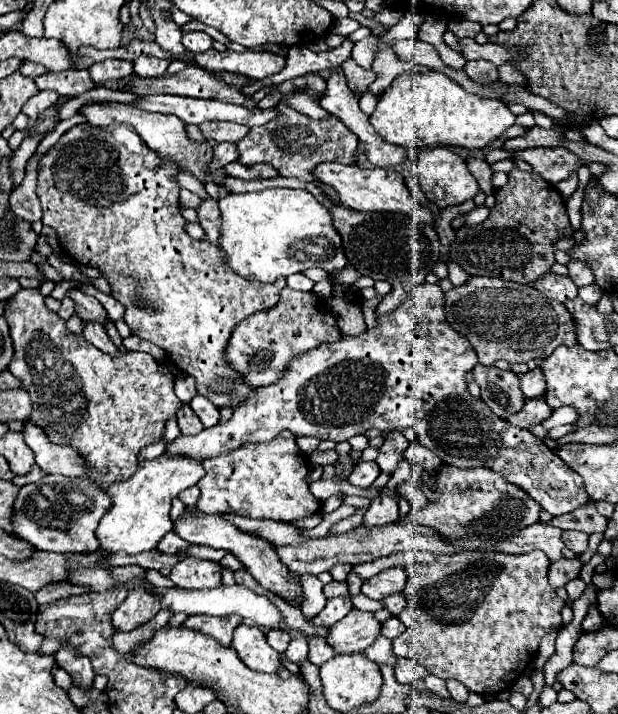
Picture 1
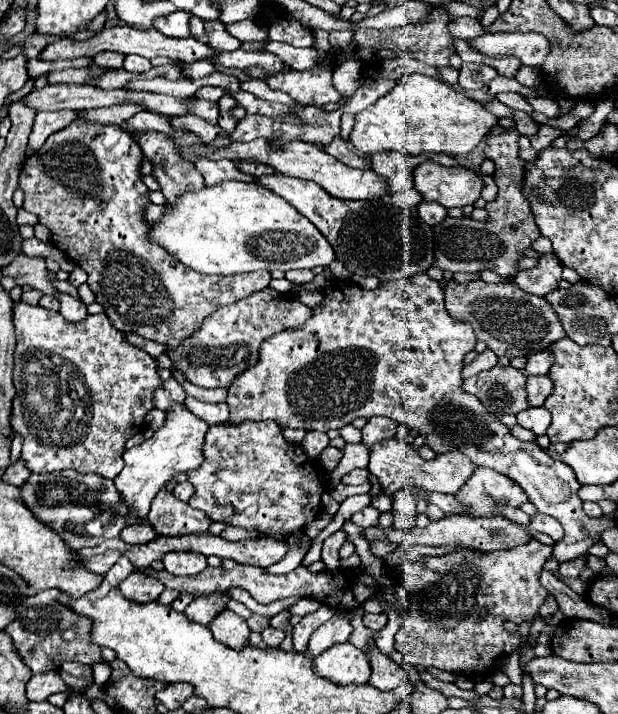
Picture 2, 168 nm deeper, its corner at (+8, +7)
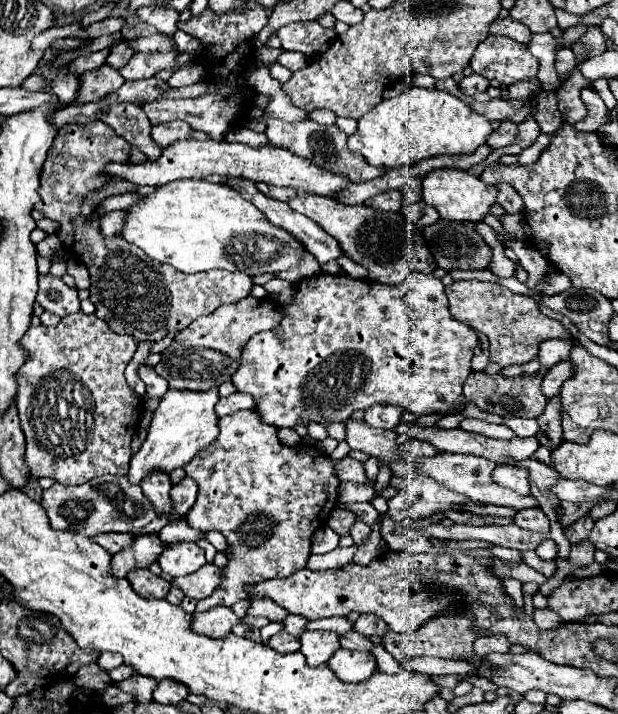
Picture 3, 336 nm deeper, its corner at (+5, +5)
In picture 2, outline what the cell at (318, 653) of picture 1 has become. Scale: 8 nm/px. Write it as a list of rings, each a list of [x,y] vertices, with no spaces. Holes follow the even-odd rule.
[[[321,606],[317,612],[307,614],[299,624],[295,624],[295,626],[293,626],[293,646],[295,646],[295,650],[301,652],[301,654],[307,654],[307,644],[309,644],[311,634],[313,634],[325,620],[329,620],[333,614],[335,614],[335,608],[331,608],[331,606]]]

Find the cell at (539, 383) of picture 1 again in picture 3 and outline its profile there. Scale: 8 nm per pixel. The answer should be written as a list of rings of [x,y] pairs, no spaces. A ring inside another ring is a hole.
[[[552,338],[552,340],[542,342],[540,354],[538,354],[540,364],[552,368],[554,364],[558,364],[558,362],[562,362],[562,360],[566,360],[570,356],[572,346],[574,346],[572,338]]]

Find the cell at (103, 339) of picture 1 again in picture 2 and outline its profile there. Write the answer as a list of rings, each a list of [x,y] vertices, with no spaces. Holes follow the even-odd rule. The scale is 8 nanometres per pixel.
[[[59,294],[57,298],[59,298],[59,302],[61,302],[59,312],[61,312],[61,316],[63,316],[67,322],[73,322],[73,324],[75,324],[75,322],[83,322],[83,320],[89,316],[83,302],[79,302],[79,300],[75,300],[75,298],[67,296],[67,294]]]

